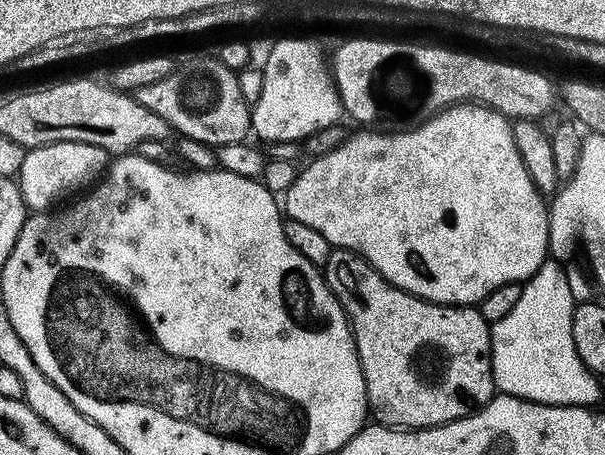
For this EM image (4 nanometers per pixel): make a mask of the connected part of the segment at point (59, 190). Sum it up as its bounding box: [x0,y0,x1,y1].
[16,141,108,213]

